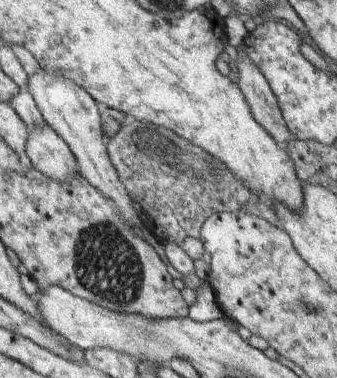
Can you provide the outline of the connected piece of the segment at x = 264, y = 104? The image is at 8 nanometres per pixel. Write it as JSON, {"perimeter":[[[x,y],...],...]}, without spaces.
{"perimeter":[[[241,47],[237,48],[237,52],[238,85],[250,106],[252,115],[278,143],[286,143],[288,147],[296,138],[290,133],[282,117],[278,101],[268,80],[259,67],[250,61],[250,57],[242,51]]]}

